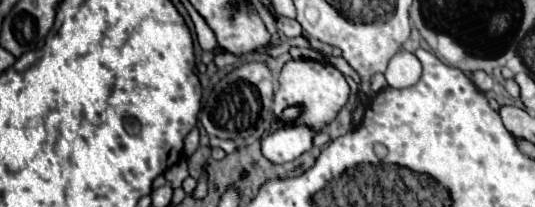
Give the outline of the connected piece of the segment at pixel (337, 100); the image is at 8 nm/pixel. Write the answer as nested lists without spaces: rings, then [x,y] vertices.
[[[302,59],[302,61],[288,61],[282,69],[280,75],[280,89],[274,97],[274,113],[280,115],[280,111],[292,103],[304,103],[304,115],[300,115],[300,123],[296,125],[308,125],[314,129],[322,129],[328,125],[336,113],[342,109],[342,105],[348,101],[350,87],[344,79],[344,75],[330,63],[326,61],[312,61],[312,59]]]

